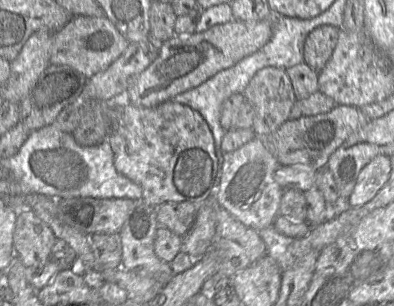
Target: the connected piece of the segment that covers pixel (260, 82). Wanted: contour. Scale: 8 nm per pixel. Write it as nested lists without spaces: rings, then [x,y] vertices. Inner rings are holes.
[[[273,66],[264,67],[257,71],[242,94],[254,108],[252,129],[259,137],[268,136],[289,120],[291,109],[297,100],[286,71]]]

